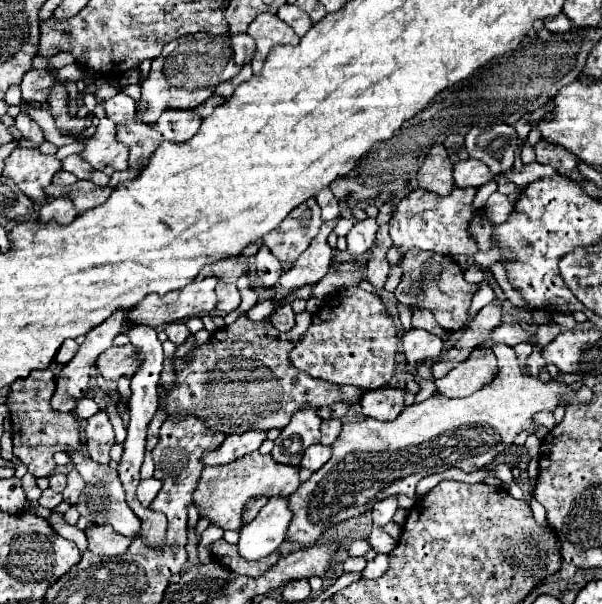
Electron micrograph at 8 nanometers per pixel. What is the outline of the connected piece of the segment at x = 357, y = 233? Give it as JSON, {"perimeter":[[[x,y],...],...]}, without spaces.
{"perimeter":[[[365,218],[365,220],[357,222],[351,228],[351,232],[347,234],[347,252],[353,256],[359,256],[359,254],[371,250],[375,244],[375,234],[377,234],[375,218]]]}

